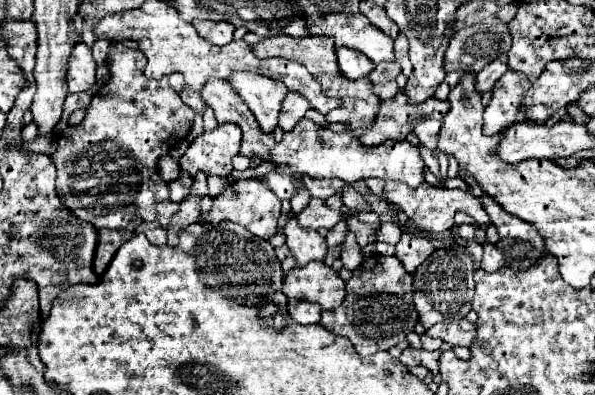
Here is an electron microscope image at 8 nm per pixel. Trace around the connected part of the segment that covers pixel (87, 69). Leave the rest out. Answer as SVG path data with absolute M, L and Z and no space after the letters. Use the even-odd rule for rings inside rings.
M78 43L68 63L68 91L82 93L96 83L96 61L86 43Z

